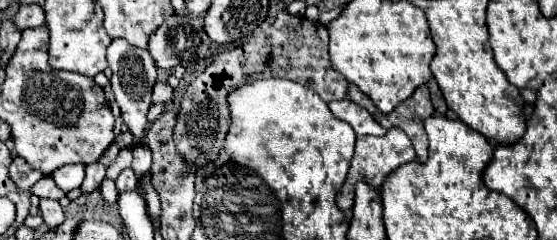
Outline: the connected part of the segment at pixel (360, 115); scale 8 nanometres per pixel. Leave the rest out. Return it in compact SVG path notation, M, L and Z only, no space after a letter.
M351 99L331 101L331 103L329 103L329 109L331 109L331 113L333 113L335 117L347 121L357 135L379 135L379 137L381 137L383 133L387 133L387 131L371 117L371 113L369 113L367 109L363 109L361 105L353 103Z

